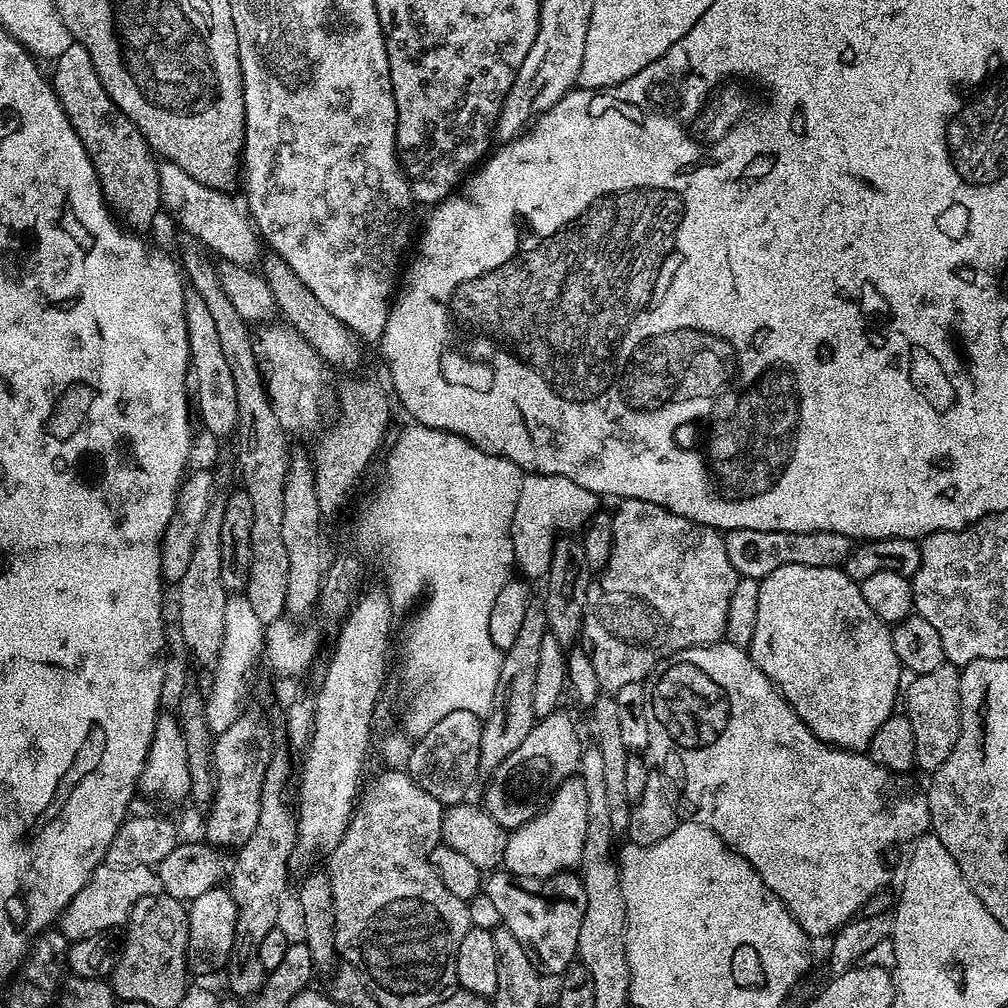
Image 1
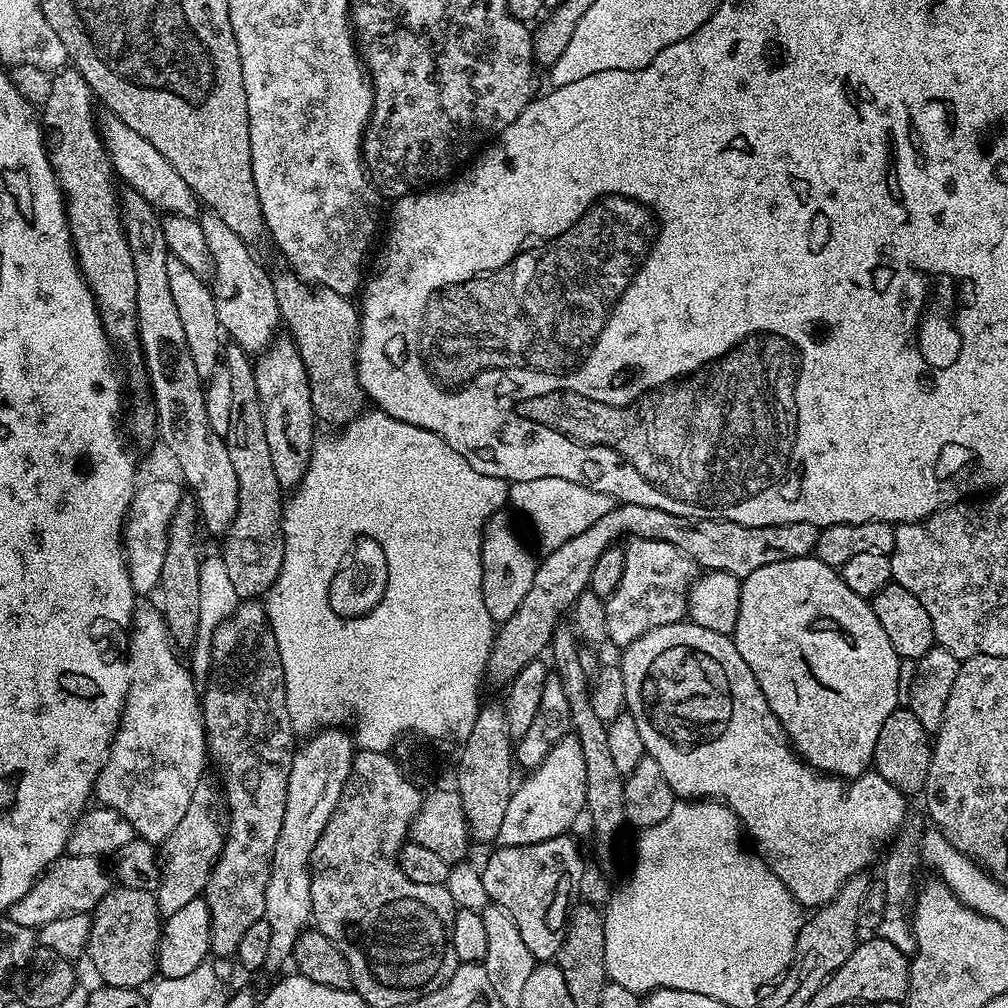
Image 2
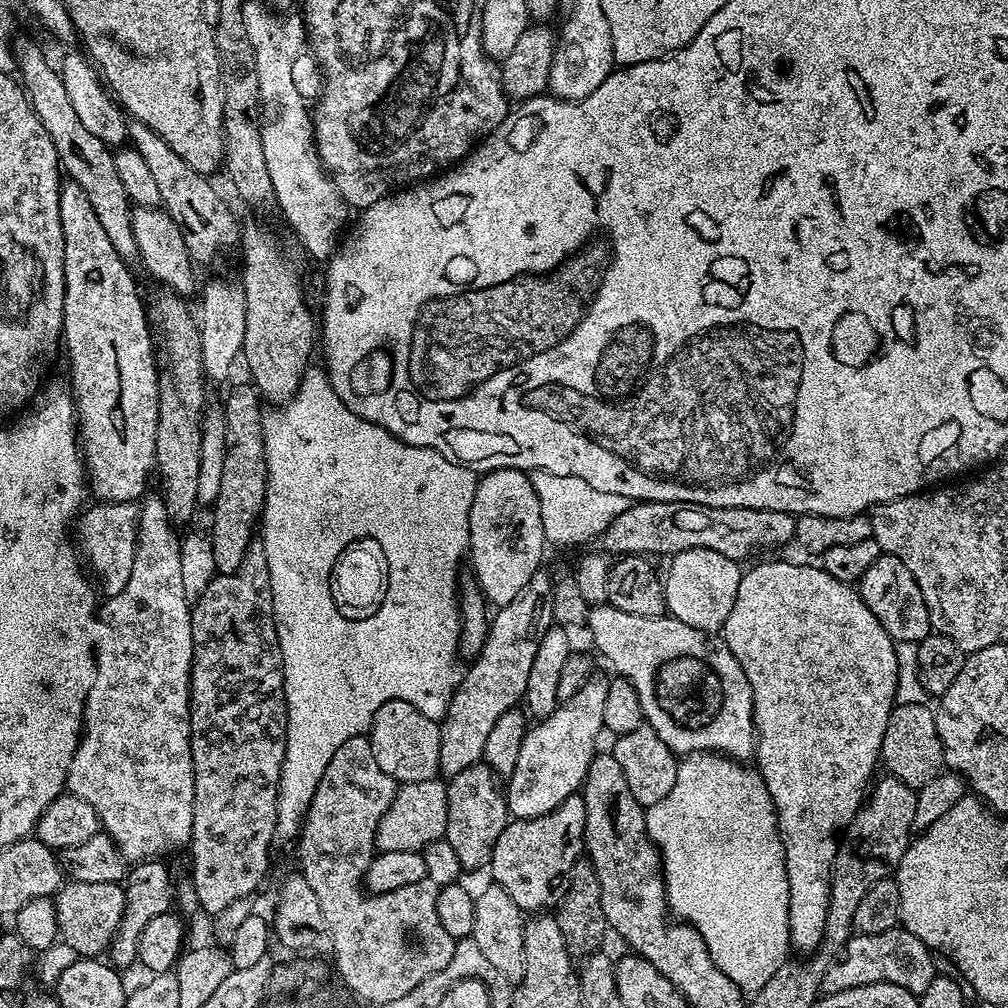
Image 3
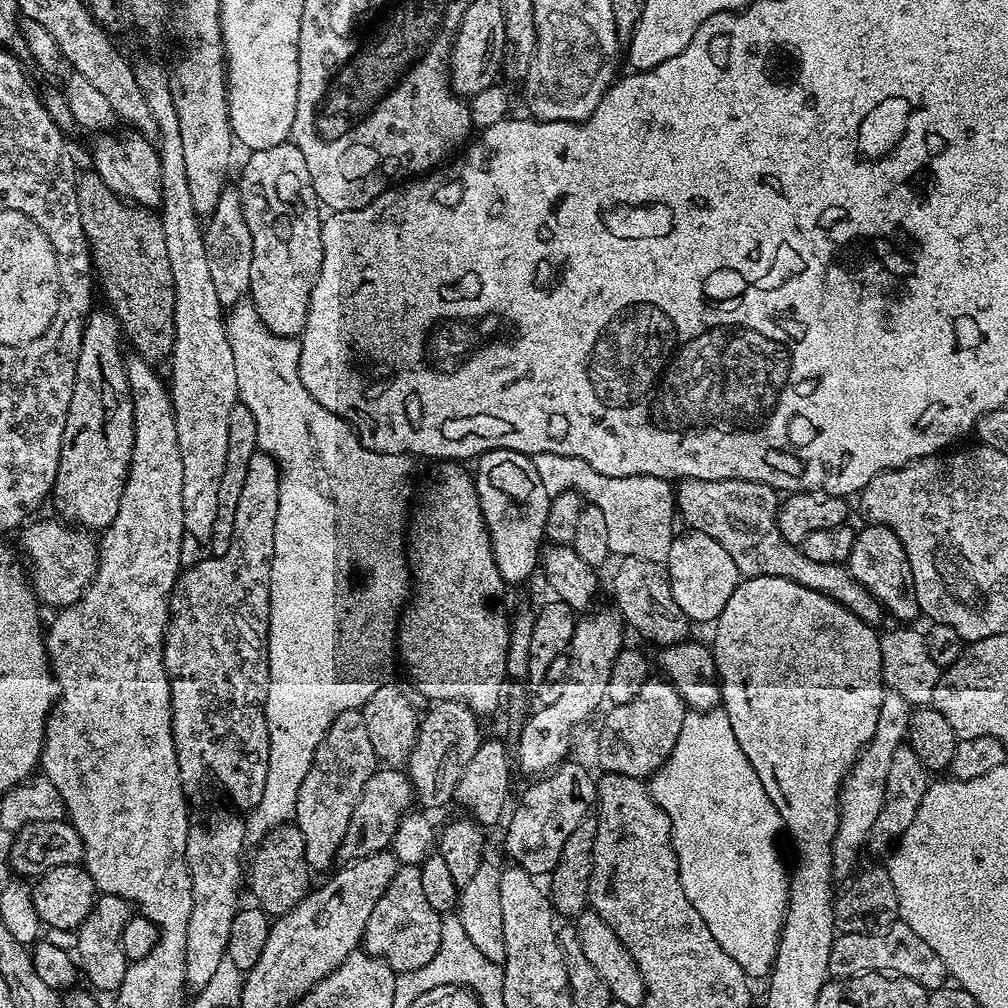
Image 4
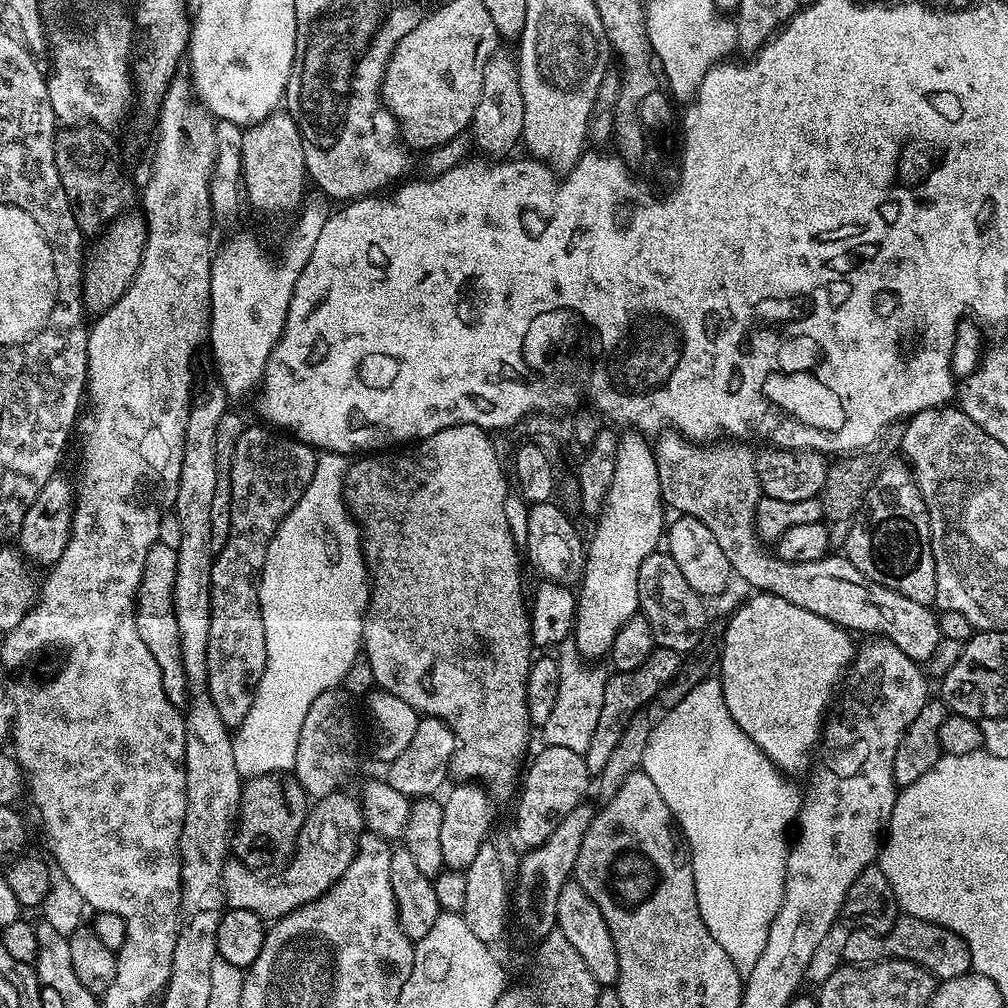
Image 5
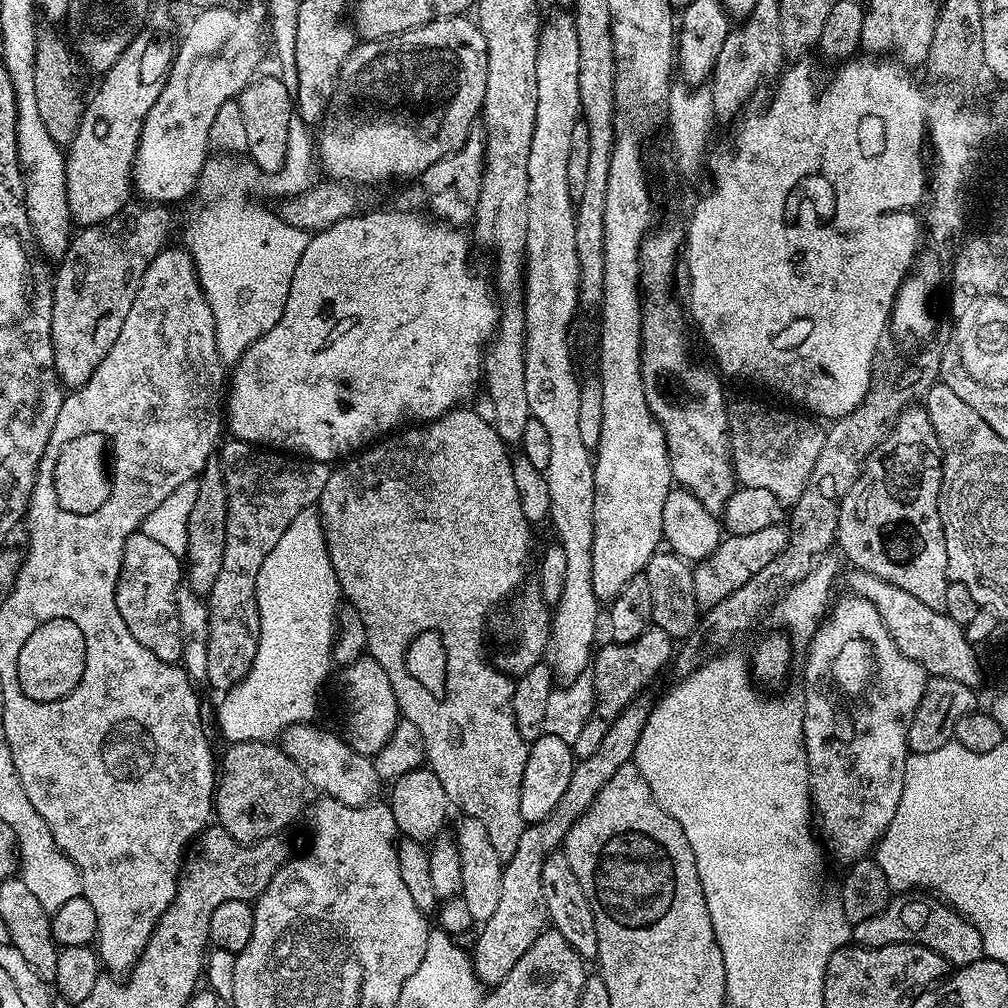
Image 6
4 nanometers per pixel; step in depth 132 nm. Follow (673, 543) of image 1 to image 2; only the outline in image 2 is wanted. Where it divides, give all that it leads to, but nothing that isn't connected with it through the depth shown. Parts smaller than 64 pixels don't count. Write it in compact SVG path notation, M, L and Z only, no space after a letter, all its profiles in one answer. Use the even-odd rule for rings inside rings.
M632 538L623 545L623 568L621 580L608 599L606 606L606 630L608 639L614 645L627 646L633 644L642 634L654 630L658 626L679 624L688 616L688 591L698 575L698 566L678 546L670 546L670 542L651 540L650 538Z

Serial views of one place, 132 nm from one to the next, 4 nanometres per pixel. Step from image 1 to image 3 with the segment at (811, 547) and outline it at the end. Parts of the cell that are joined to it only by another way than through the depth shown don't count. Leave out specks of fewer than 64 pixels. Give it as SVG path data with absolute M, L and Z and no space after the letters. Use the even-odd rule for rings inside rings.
M646 500L643 502L629 503L628 509L618 514L616 518L608 526L606 526L603 533L598 537L598 544L601 544L603 551L608 554L613 554L617 557L624 556L642 556L647 558L655 558L654 556L664 556L663 558L671 558L676 553L682 550L694 550L701 548L702 550L718 550L718 554L726 554L726 558L735 560L737 562L744 562L747 556L755 554L759 548L780 548L783 544L791 545L796 538L796 516L791 512L783 512L782 510L758 510L757 508L711 508L710 506L702 506L701 504L675 504L674 502L654 502L653 500ZM544 570L536 572L534 578L522 586L514 602L501 604L495 609L480 655L461 675L444 719L439 721L441 777L451 778L483 757L486 737L494 722L523 701L526 682L530 679L530 666L534 662L534 654L538 654L538 642L542 642L546 630L553 624L552 578Z

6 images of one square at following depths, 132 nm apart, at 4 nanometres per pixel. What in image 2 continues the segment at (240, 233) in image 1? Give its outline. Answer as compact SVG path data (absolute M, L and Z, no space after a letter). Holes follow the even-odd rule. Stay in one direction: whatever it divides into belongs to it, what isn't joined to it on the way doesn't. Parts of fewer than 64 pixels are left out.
M109 112L99 117L98 127L100 140L111 158L113 173L123 183L125 181L131 191L142 194L144 200L153 208L169 215L195 217L199 213L199 201L189 186L179 177L174 166L171 166L170 162L167 162L166 158L163 158L146 138L142 138L140 134L127 126L126 122L122 122L120 118Z

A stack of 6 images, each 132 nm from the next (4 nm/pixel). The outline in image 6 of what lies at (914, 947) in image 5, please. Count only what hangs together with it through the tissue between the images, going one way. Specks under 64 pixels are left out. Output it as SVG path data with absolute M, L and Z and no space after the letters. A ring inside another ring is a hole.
M896 894L883 912L852 925L852 940L861 948L881 948L887 944L921 944L934 950L949 965L963 966L985 959L982 934L955 908L932 894Z

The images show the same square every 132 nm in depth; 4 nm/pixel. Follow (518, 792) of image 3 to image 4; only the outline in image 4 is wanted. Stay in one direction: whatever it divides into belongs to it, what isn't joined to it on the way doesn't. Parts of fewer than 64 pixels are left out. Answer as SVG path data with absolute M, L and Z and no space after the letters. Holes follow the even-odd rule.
M589 611L576 621L574 638L566 653L568 680L566 676L561 683L558 698L553 704L537 707L537 712L532 712L519 729L520 742L516 748L514 746L514 760L517 765L520 763L521 770L528 778L539 778L565 763L569 759L568 751L572 748L572 735L575 734L576 727L586 723L596 711L599 713L600 703L605 703L606 686L610 686L610 670L614 667L614 658L618 658L620 649L626 644L626 628L618 611L596 611Z

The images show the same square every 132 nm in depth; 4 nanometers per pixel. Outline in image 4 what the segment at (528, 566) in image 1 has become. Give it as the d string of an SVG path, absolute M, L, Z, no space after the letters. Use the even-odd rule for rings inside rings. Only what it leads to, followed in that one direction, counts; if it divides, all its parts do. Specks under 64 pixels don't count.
M539 452L532 457L538 478L542 481L549 496L554 497L559 493L578 491L587 503L592 503L602 512L607 529L610 533L610 548L613 555L619 557L637 557L644 561L667 563L670 546L676 537L674 522L676 523L676 496L675 487L669 480L654 478L652 475L630 475L629 478L611 478L609 475L598 474L596 470L584 459L560 454L546 454Z

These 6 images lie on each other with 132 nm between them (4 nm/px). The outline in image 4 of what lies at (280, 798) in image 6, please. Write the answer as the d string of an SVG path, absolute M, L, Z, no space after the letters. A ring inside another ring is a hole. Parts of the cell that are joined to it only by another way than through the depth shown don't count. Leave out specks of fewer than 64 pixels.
M287 824L265 837L263 843L258 846L255 852L257 852L257 854L253 858L250 866L250 888L253 896L256 898L255 903L263 909L269 917L275 918L284 916L296 906L304 896L307 896L310 891L312 872L305 860L304 836L296 825Z

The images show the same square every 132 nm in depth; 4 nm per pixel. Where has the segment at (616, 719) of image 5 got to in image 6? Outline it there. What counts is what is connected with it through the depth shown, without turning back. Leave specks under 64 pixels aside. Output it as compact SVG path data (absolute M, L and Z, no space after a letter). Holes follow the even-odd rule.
M650 626L634 642L625 644L608 642L601 652L599 649L595 653L590 664L590 675L596 701L593 704L593 712L588 724L582 727L582 732L571 744L572 754L576 760L590 758L590 754L598 750L598 745L602 742L606 730L614 722L614 718L618 718L622 709L645 691L644 687L667 666L668 659L670 659L670 664L673 659L672 646L674 646L674 640L670 634L660 628Z

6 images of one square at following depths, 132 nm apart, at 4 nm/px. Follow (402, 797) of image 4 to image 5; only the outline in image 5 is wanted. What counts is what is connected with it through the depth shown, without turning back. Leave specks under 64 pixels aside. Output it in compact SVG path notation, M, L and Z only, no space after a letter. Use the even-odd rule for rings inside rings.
M337 790L321 797L316 803L309 807L300 836L296 840L295 852L276 872L277 876L264 877L266 875L248 868L240 859L229 859L224 865L225 901L240 906L254 906L254 911L264 921L275 922L329 892L334 882L346 874L346 866L354 862L356 848L366 832L360 801L355 795L347 796L344 790Z

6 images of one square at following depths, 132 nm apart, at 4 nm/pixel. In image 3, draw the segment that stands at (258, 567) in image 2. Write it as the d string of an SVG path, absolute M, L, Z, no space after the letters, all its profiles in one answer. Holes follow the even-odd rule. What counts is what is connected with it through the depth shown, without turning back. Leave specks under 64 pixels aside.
M245 382L228 392L222 401L224 421L226 422L226 462L222 462L222 486L218 498L211 505L212 532L210 543L213 548L214 566L221 576L229 576L242 566L248 556L248 547L254 542L258 525L264 515L266 482L266 446L262 434L262 397L251 383Z

